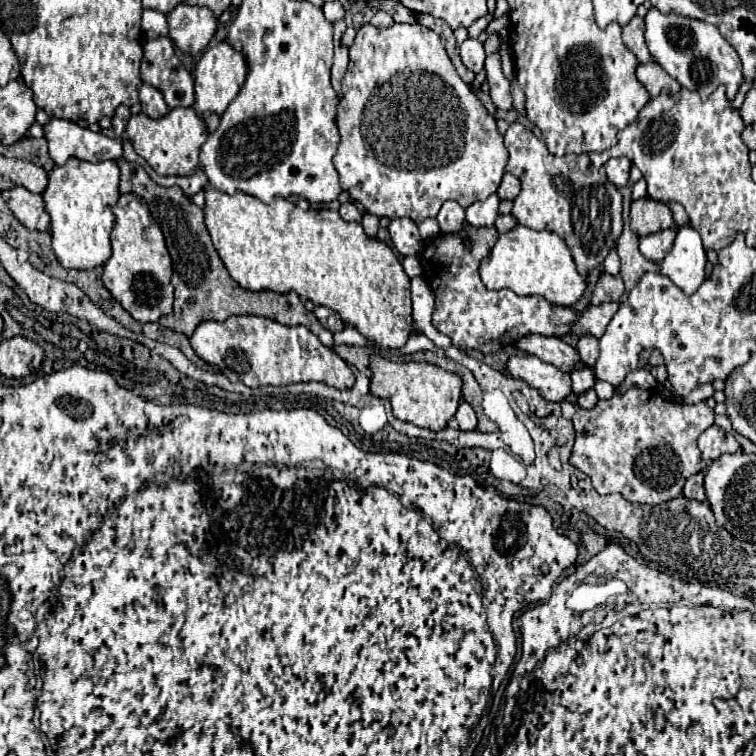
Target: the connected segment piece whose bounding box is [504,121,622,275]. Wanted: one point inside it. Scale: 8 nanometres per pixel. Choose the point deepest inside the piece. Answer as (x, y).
(568, 195)

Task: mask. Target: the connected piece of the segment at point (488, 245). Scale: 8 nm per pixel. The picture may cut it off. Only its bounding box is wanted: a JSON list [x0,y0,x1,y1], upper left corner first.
[418,223,618,353]

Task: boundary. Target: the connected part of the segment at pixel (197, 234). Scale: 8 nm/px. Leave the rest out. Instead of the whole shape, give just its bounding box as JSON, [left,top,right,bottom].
[116,159,334,347]

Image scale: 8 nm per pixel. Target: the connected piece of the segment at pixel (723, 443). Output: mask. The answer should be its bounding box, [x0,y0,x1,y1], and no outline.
[698,425,740,461]

